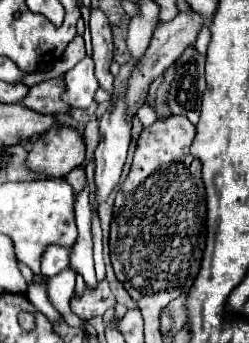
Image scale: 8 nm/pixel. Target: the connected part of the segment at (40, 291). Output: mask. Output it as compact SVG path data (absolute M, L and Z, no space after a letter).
M39 282L31 284L29 290L27 290L27 298L29 298L29 302L31 302L39 312L43 312L51 322L57 322L57 320L61 318L59 312L51 306L51 302L49 302L49 298L47 298L47 292L45 292L45 286L43 286L43 284L39 284Z

